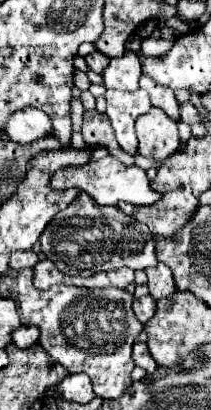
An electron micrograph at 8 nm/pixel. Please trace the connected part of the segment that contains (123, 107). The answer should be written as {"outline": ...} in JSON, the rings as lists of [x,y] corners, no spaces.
{"outline":[[[138,89],[137,92],[123,92],[123,90],[107,90],[107,116],[115,130],[119,146],[135,156],[137,154],[138,139],[135,138],[135,120],[146,114],[152,107],[148,93]]]}

